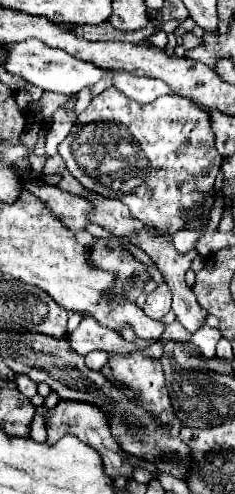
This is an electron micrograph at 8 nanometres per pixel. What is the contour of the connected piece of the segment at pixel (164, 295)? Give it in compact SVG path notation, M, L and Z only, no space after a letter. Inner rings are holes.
M165 282L159 284L151 294L147 294L147 302L143 310L153 320L161 320L171 310L171 290Z

